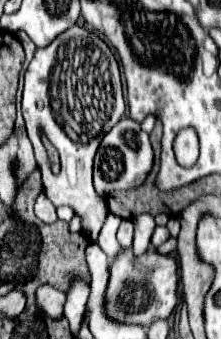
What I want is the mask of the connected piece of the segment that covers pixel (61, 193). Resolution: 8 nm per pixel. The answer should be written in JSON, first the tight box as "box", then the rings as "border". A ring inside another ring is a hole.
{"box":[23,25,125,241],"border":[[[73,25],[61,33],[53,45],[37,49],[25,71],[23,117],[27,135],[35,149],[37,165],[43,173],[45,195],[55,207],[69,205],[81,217],[83,227],[87,227],[83,233],[89,235],[91,241],[97,239],[109,213],[107,203],[103,203],[93,189],[93,157],[99,149],[101,137],[105,137],[105,133],[123,119],[125,109],[117,59],[109,45],[85,27]],[[39,125],[61,155],[59,175],[51,173],[51,163],[39,139]]]}

